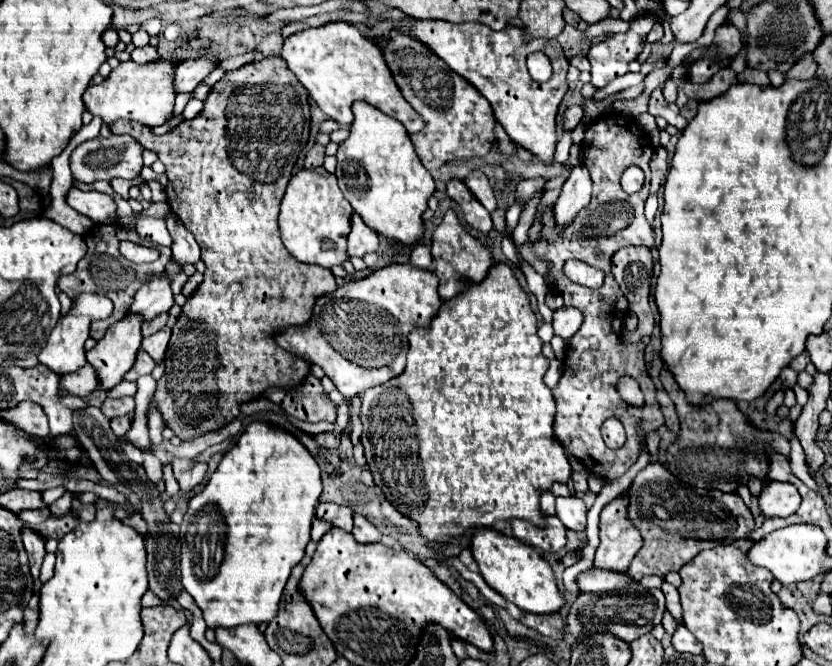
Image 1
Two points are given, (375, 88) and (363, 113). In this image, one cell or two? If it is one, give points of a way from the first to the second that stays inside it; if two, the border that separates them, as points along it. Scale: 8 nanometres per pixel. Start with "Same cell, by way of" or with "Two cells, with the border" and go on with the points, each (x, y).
Two cells, with the border (349, 128), (353, 123), (352, 105), (357, 100), (362, 100), (372, 105), (372, 107), (376, 107), (382, 113), (400, 121), (409, 135)

